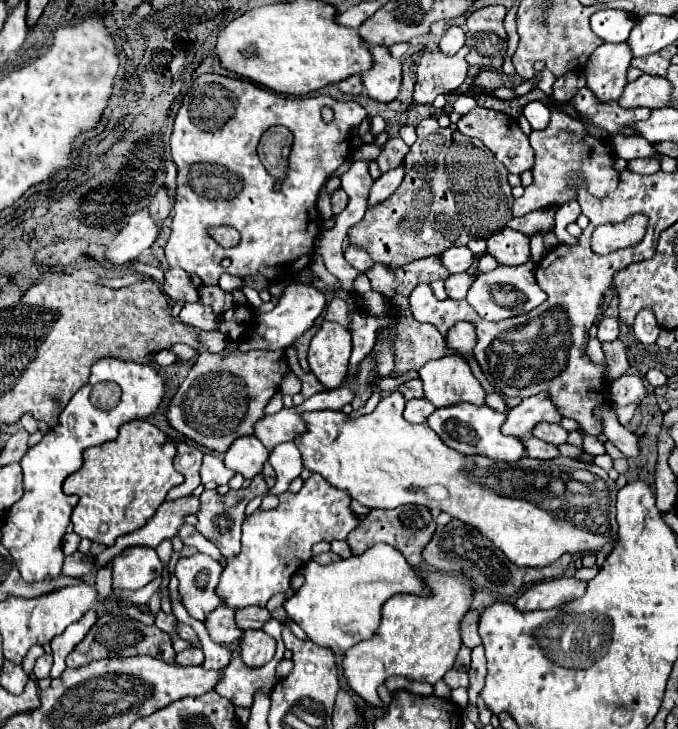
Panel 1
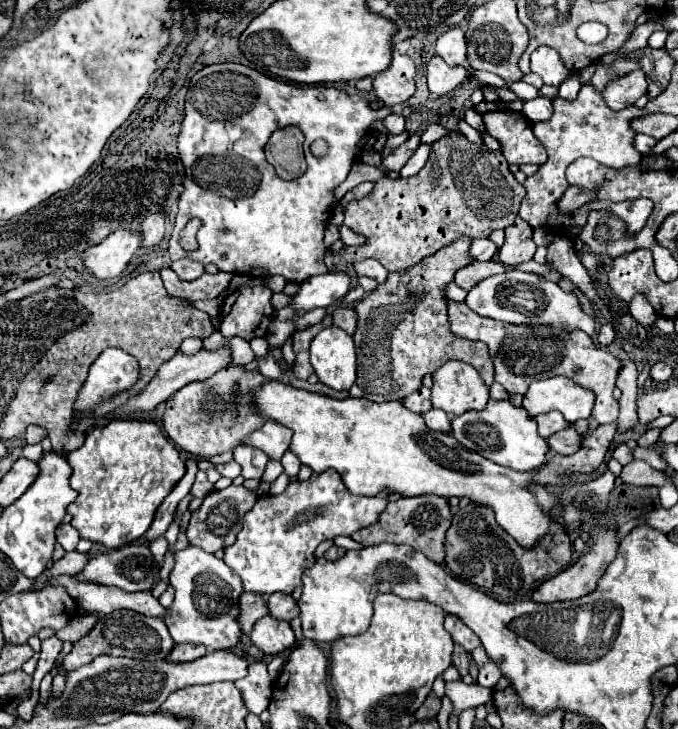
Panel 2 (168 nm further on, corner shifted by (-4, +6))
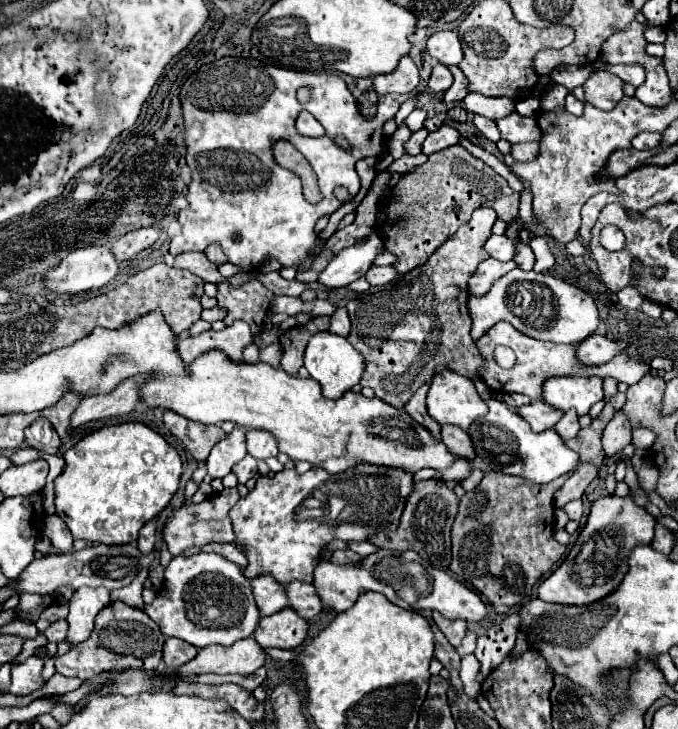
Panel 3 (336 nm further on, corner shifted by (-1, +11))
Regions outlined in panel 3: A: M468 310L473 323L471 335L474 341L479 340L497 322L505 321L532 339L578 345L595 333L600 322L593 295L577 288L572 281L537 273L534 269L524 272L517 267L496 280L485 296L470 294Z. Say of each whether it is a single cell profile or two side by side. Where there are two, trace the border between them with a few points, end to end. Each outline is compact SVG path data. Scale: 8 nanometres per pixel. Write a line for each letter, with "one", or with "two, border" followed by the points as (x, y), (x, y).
A: one

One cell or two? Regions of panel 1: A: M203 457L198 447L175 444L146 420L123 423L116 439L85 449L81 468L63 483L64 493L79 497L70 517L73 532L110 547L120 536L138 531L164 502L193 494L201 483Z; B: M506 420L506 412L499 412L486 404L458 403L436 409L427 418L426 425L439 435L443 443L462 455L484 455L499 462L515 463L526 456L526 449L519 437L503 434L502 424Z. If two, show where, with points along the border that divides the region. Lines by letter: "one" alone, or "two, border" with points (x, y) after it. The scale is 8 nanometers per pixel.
A: two, border (176, 444), (173, 465), (184, 480), (181, 484), (173, 486), (166, 493), (165, 501)
B: one

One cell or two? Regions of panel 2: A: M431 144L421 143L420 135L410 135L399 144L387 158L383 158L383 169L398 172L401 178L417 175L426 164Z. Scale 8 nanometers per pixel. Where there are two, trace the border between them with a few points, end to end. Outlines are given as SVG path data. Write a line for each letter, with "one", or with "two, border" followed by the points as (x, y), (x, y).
A: two, border (421, 143), (409, 158), (398, 172)

